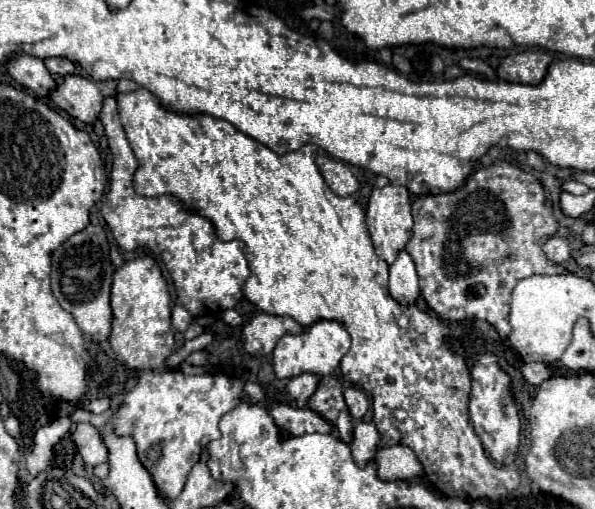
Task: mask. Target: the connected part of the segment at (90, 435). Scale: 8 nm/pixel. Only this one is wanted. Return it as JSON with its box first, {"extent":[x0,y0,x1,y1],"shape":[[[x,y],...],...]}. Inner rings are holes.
{"extent":[72,424,108,466],"shape":[[[78,424],[76,426],[76,432],[72,434],[76,446],[78,446],[78,452],[82,456],[82,460],[88,464],[88,466],[96,466],[96,464],[104,464],[106,458],[108,458],[108,450],[102,442],[102,436],[98,432],[96,426],[92,424]]]}

